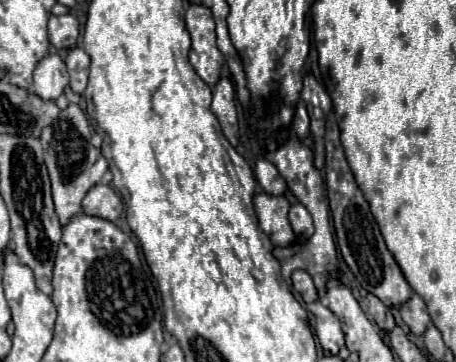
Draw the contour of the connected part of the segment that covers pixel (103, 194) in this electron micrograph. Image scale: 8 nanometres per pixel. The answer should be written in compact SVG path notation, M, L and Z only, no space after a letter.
M97 184L83 198L83 214L115 222L121 216L121 212L123 212L121 198L113 192L111 186Z

